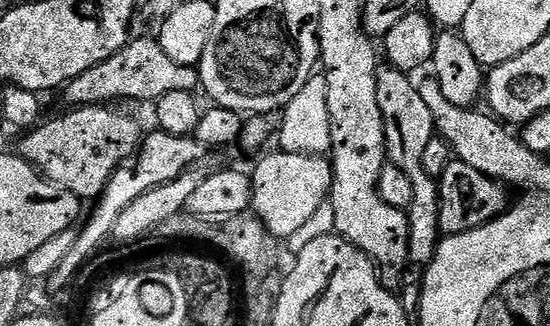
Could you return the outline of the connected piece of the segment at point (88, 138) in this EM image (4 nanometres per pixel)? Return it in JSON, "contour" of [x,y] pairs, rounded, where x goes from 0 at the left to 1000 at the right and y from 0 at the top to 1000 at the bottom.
{"contour":[[[164,325],[133,331],[120,356],[104,356],[98,368],[84,365],[69,377],[58,399],[47,402],[38,429],[35,475],[38,488],[58,503],[84,552],[105,564],[140,598],[149,620],[175,617],[189,595],[204,540],[222,503],[258,451],[260,402],[227,344],[211,344],[205,325]]]}

